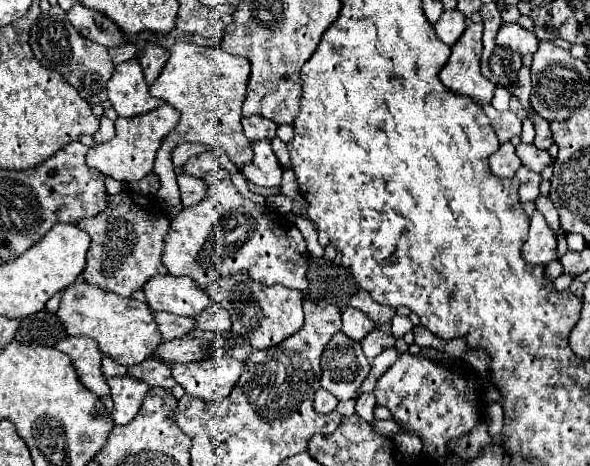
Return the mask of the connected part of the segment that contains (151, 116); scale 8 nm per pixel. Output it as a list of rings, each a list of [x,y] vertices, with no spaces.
[[[165,103],[163,107],[143,113],[139,117],[131,117],[131,119],[119,117],[115,121],[115,137],[91,147],[91,151],[87,153],[87,165],[101,171],[103,175],[111,175],[117,181],[139,181],[141,177],[153,171],[155,153],[161,145],[161,139],[175,129],[179,115],[181,113],[175,107]]]

